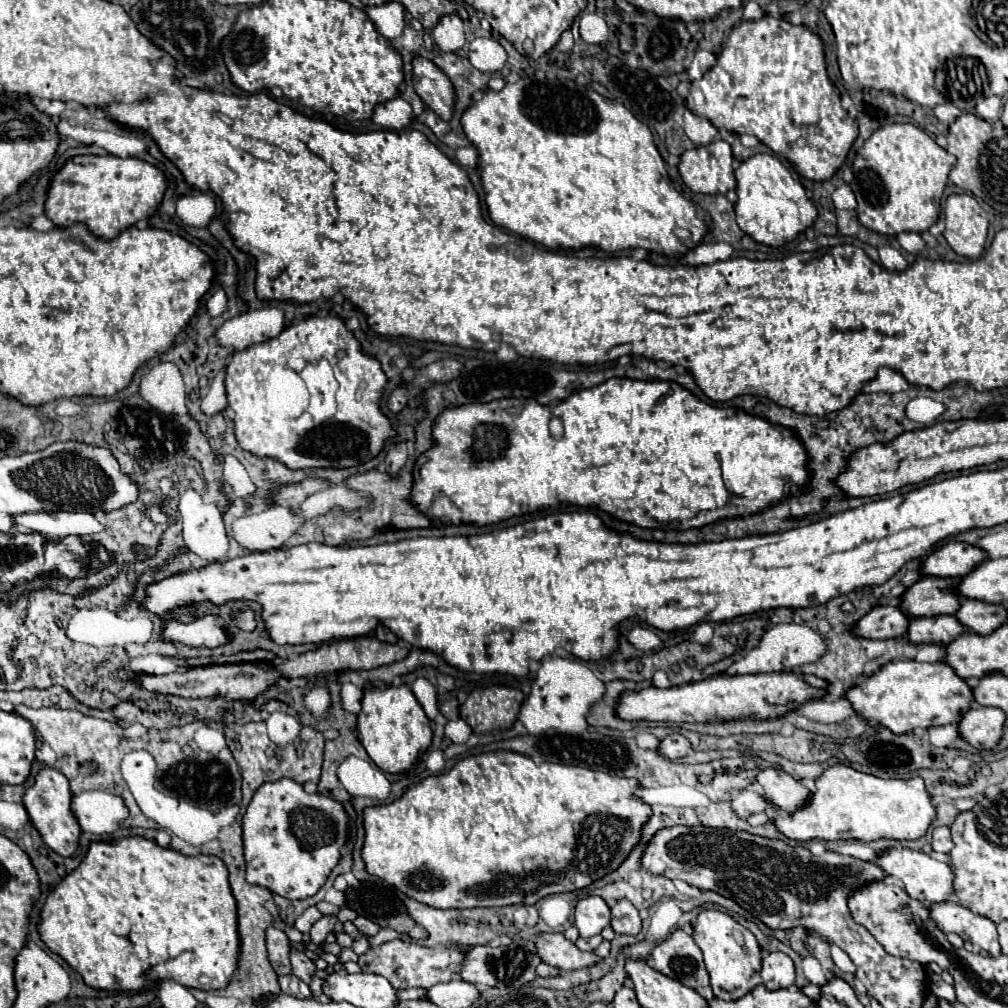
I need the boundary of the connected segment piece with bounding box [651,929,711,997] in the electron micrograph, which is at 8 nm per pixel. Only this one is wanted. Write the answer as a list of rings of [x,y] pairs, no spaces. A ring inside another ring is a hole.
[[[683,929],[673,931],[667,939],[653,947],[651,965],[663,975],[673,977],[699,993],[707,991],[707,997],[711,997],[709,973],[705,969],[701,949]]]

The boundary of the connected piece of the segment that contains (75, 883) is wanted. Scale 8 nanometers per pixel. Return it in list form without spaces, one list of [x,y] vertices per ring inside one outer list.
[[[121,837],[117,841],[93,841],[89,845],[87,855],[83,857],[81,865],[69,873],[67,877],[63,877],[63,881],[59,881],[59,885],[51,891],[51,897],[47,897],[43,909],[41,909],[41,921],[37,925],[39,935],[43,939],[43,943],[57,955],[61,955],[77,973],[81,973],[83,981],[93,987],[93,989],[109,989],[109,991],[139,991],[147,985],[147,981],[155,983],[161,979],[173,979],[177,983],[181,983],[183,987],[195,987],[195,989],[221,989],[225,987],[235,969],[237,969],[237,945],[239,945],[239,933],[237,933],[237,907],[235,907],[235,899],[227,881],[227,867],[219,857],[213,855],[183,855],[177,853],[173,849],[165,849],[161,845],[157,845],[151,839],[143,839],[143,837]]]

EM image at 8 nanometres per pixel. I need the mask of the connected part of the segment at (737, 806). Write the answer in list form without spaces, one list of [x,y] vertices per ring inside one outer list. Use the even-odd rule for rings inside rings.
[[[745,789],[743,793],[739,793],[737,799],[731,801],[731,807],[735,809],[735,813],[743,819],[751,817],[753,813],[761,813],[767,809],[767,801],[763,799],[763,795],[759,791],[753,789]]]

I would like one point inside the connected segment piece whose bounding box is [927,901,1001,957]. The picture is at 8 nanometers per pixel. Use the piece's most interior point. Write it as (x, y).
(951, 917)

